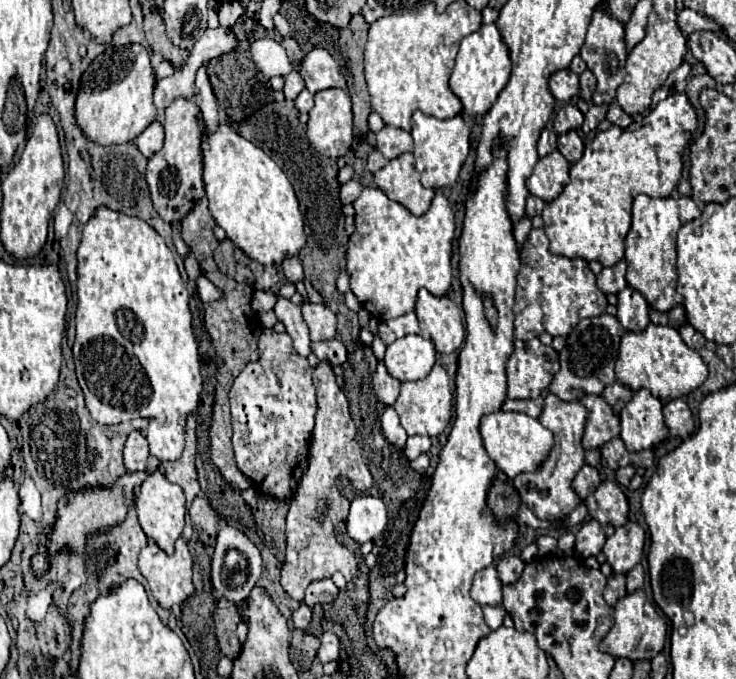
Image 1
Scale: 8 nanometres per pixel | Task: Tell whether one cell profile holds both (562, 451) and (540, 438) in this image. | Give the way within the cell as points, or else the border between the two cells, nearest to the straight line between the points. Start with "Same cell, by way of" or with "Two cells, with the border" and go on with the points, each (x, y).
Two cells, with the border (513, 481), (519, 474), (537, 471), (548, 460), (549, 454), (553, 449), (553, 433), (548, 428), (545, 428), (539, 419)

